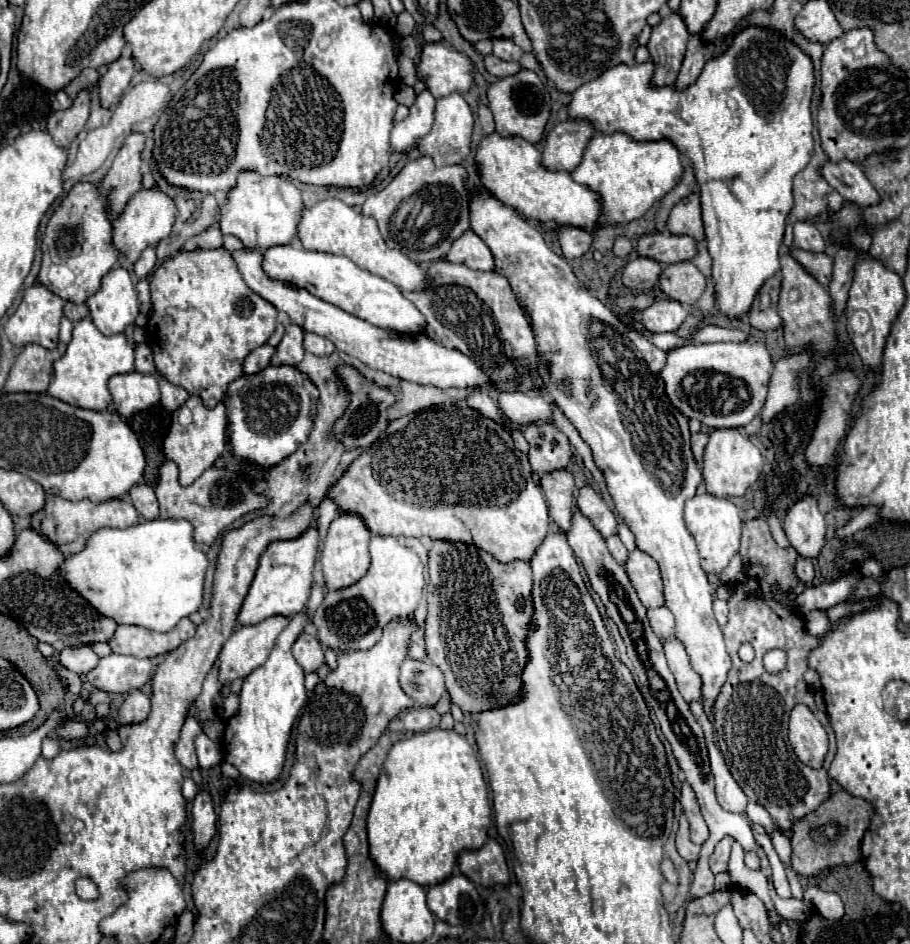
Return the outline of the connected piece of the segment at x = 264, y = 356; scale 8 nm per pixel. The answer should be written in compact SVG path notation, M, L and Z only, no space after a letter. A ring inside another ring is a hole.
M263 344L263 346L255 348L255 350L245 358L245 362L243 362L245 374L255 374L255 372L261 372L263 368L267 368L273 354L275 354L275 346Z

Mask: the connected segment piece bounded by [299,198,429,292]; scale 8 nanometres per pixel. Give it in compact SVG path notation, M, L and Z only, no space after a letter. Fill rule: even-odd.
M329 198L329 200L315 204L313 208L305 208L301 224L299 224L299 240L301 240L303 248L307 248L307 250L343 254L343 256L351 258L359 268L369 270L369 272L393 282L399 290L417 292L429 284L427 270L421 268L419 262L413 262L399 250L393 250L385 244L383 236L379 234L377 222L373 218L363 216L361 212L343 204L341 200Z

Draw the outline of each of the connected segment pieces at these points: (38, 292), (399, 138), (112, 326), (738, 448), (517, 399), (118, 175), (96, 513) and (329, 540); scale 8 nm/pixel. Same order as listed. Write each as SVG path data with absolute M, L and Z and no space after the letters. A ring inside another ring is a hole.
M37 282L25 290L17 312L5 324L5 334L15 346L25 346L29 342L35 342L35 344L41 344L45 348L55 348L59 342L61 316L63 316L63 300L57 294L53 294L47 286Z
M429 90L421 92L411 106L409 116L395 124L391 132L391 146L395 152L409 152L417 146L417 142L429 134L433 126L433 110L435 110L435 98Z
M113 268L111 272L107 272L101 290L89 296L85 304L91 310L93 324L105 336L123 332L129 324L135 322L139 314L137 292L125 268Z
M719 428L713 430L703 454L703 482L711 496L729 498L729 496L743 496L747 488L759 478L763 468L763 458L757 446L737 428Z
M511 390L511 392L499 392L497 402L501 412L515 426L547 422L551 418L551 406L543 400L543 396L525 396L521 390Z
M131 132L125 136L121 150L117 152L109 174L101 182L101 190L109 196L111 216L119 216L133 192L141 186L141 152L145 148L145 136Z
M49 494L45 508L39 514L33 514L33 528L41 532L45 538L49 538L53 544L57 544L59 548L67 548L63 550L63 554L71 556L71 548L75 546L73 542L81 542L77 544L77 550L75 550L77 554L85 548L89 536L97 532L99 528L129 528L129 526L135 526L139 520L141 516L129 498L117 498L103 504L93 504L89 500L71 502L71 500L63 500L59 496Z
M341 512L331 522L321 550L321 566L329 590L347 588L365 576L369 568L369 538L371 538L369 528L365 526L363 518L355 512Z

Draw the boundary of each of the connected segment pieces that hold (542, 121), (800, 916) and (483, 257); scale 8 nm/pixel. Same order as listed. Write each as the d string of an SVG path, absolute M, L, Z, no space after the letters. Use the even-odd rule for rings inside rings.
M521 70L513 76L501 78L499 82L491 84L487 98L489 98L489 108L497 124L497 134L519 136L531 144L537 144L543 138L545 126L551 114L551 96L535 72Z
M772 879L768 880L768 885L771 900L779 915L786 920L796 920L799 922L807 920L807 916L809 916L809 908L807 908L801 900L795 900L795 898L780 898L774 889Z
M465 232L459 240L453 242L453 248L447 254L447 260L453 264L465 264L471 270L493 270L493 254L489 246L473 232Z

